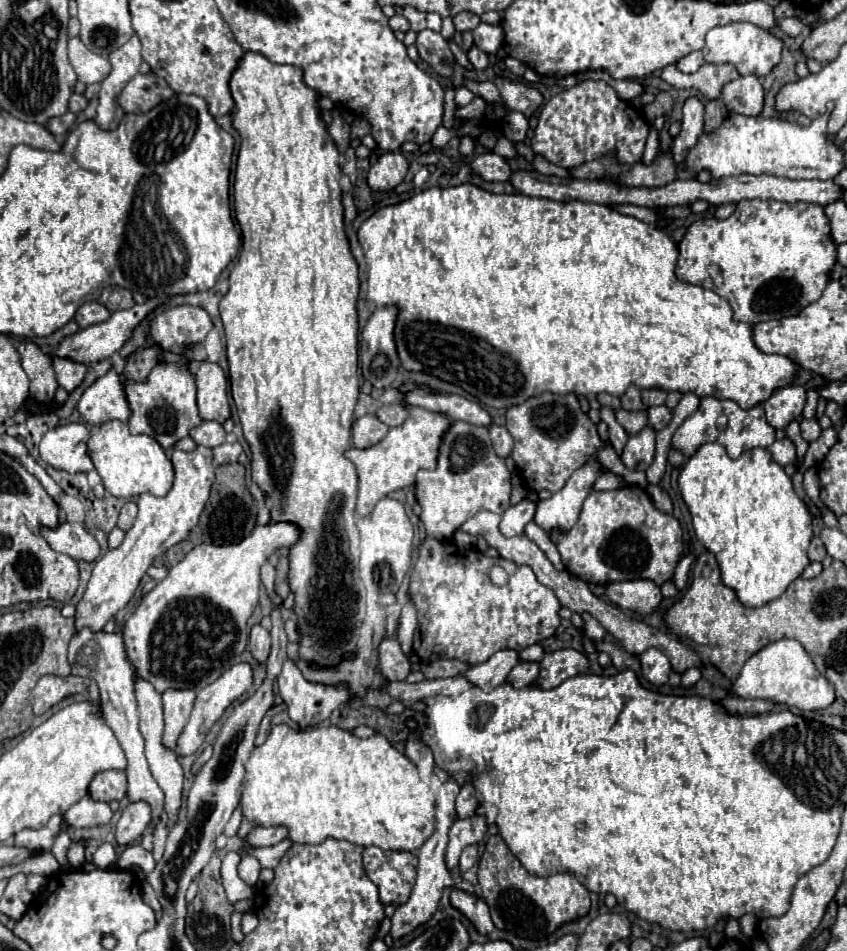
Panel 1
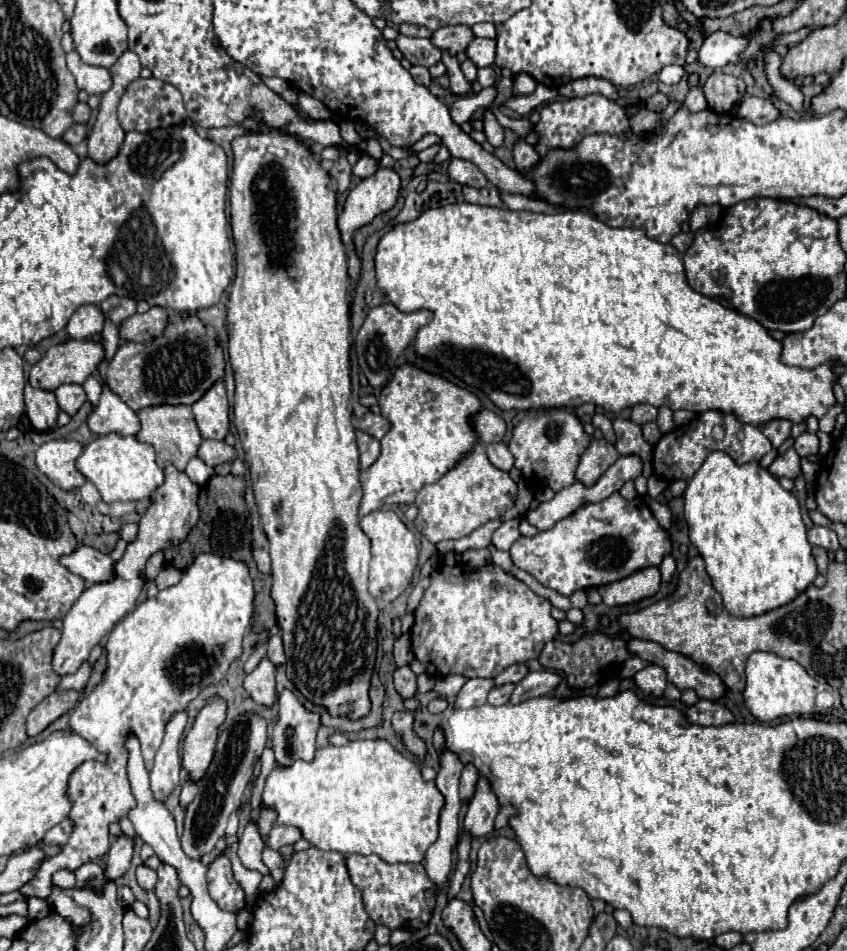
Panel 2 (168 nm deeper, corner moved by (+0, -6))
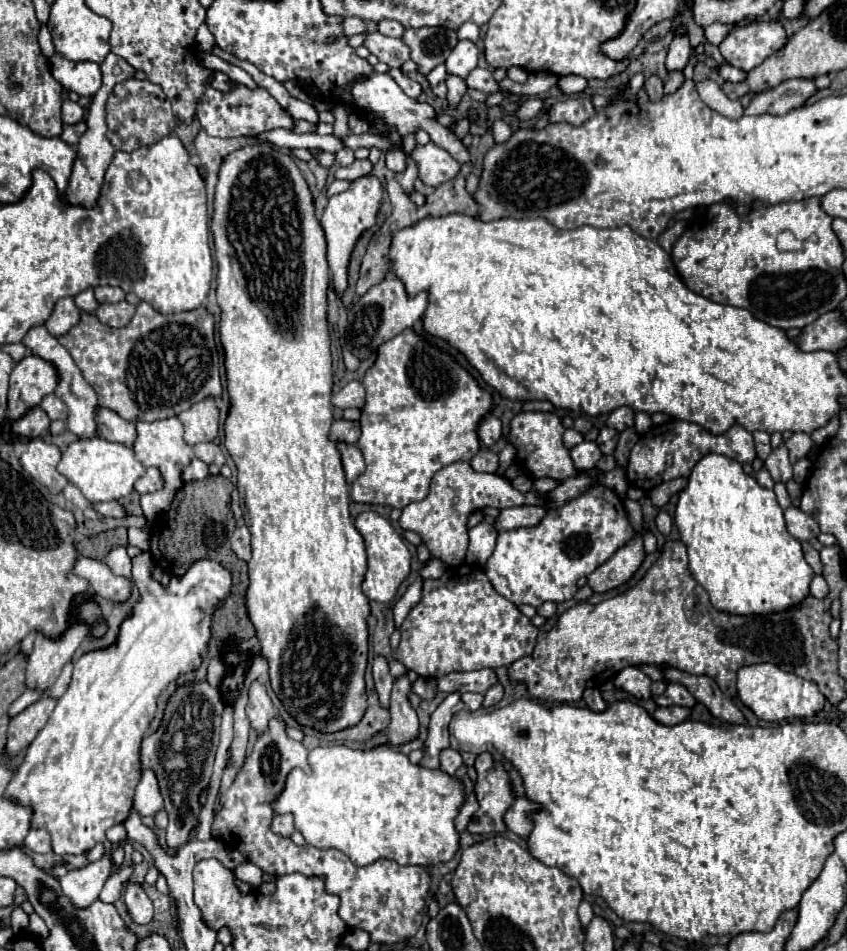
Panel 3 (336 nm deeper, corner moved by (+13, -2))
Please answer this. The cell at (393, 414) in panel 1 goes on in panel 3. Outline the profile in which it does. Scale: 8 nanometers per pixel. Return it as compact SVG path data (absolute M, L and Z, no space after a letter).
M335 420L329 432L329 440L347 442L347 444L355 444L359 436L361 436L359 422L347 422L347 420Z

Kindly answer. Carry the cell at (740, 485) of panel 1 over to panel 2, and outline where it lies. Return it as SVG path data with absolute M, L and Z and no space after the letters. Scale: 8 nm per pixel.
M724 452L708 454L684 490L684 516L690 528L690 540L706 562L712 586L720 592L726 610L734 616L758 616L780 608L804 592L818 574L798 500L758 462L734 464Z

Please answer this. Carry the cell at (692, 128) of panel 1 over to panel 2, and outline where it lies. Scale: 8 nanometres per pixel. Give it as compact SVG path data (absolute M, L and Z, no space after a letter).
M690 74L690 76L688 76L688 80L690 80L692 88L690 88L690 92L688 92L686 100L684 100L684 108L692 110L694 114L696 114L696 112L700 112L700 110L706 110L706 108L708 108L706 98L704 98L702 90L696 86L696 84L698 84L698 76L692 76L692 74Z

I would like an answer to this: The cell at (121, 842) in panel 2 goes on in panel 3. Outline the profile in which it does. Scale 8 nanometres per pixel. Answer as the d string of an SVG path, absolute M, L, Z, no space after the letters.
M105 852L105 856L93 864L87 864L81 870L71 870L67 876L63 876L61 882L61 890L63 894L67 894L69 902L73 906L87 908L91 906L91 902L95 902L99 898L99 892L105 884L105 880L111 874L111 860Z

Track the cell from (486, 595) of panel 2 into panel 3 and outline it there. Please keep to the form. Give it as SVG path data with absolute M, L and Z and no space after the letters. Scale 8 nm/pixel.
M461 566L457 572L455 568L449 568L447 576L449 582L425 580L421 602L409 612L401 626L401 642L397 652L393 654L395 660L399 660L407 670L413 670L423 678L441 678L443 674L451 672L467 672L481 668L495 670L499 666L509 666L515 660L529 656L533 652L539 628L535 628L531 620L523 616L513 602L495 592L495 588L491 586L481 568Z

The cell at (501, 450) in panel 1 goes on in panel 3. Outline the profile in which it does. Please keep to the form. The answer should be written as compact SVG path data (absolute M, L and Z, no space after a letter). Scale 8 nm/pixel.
M481 448L473 458L471 458L471 468L475 472L497 472L497 466L499 466L499 458L497 454L489 452L487 448Z

